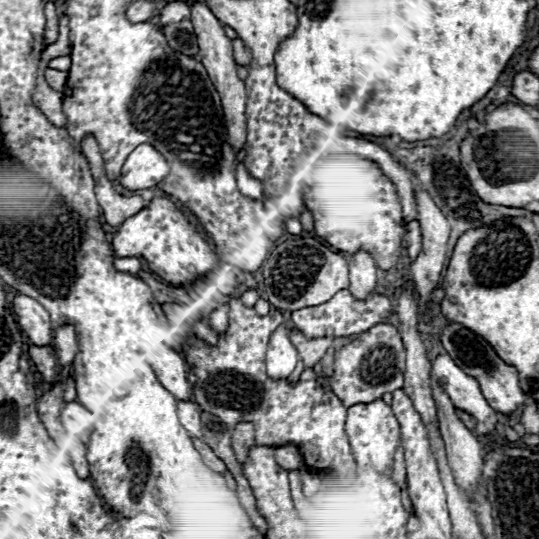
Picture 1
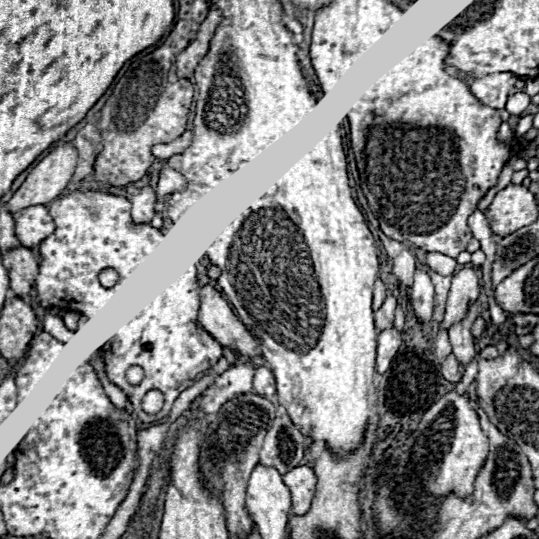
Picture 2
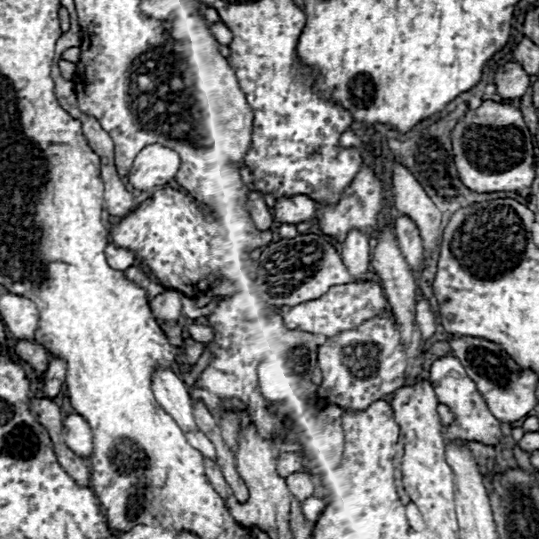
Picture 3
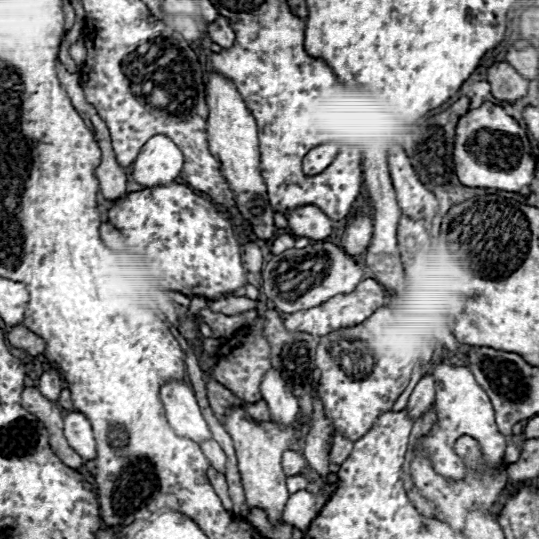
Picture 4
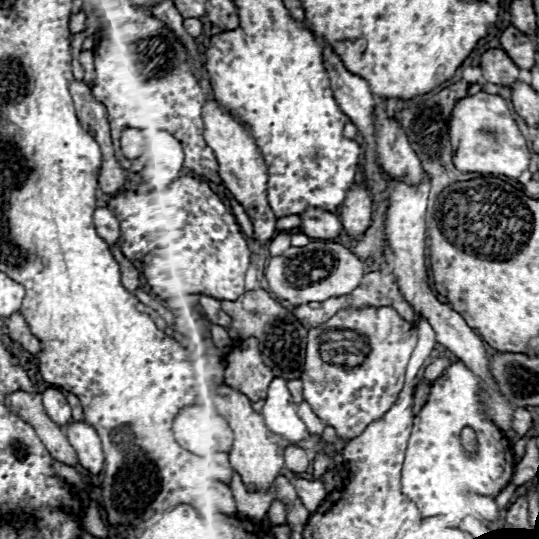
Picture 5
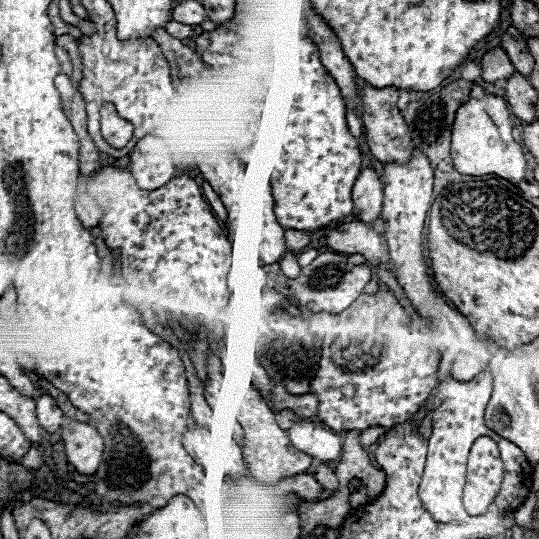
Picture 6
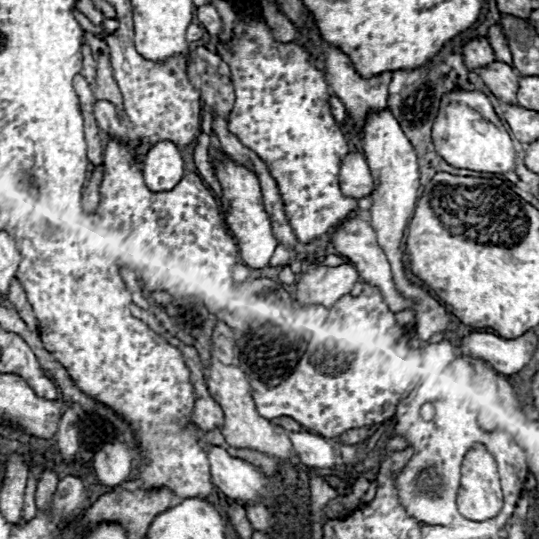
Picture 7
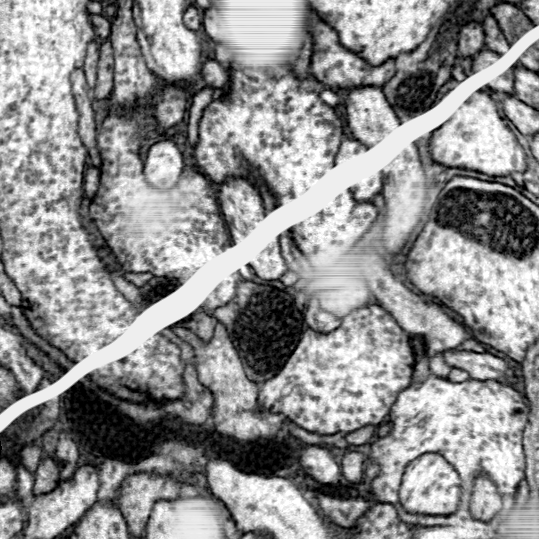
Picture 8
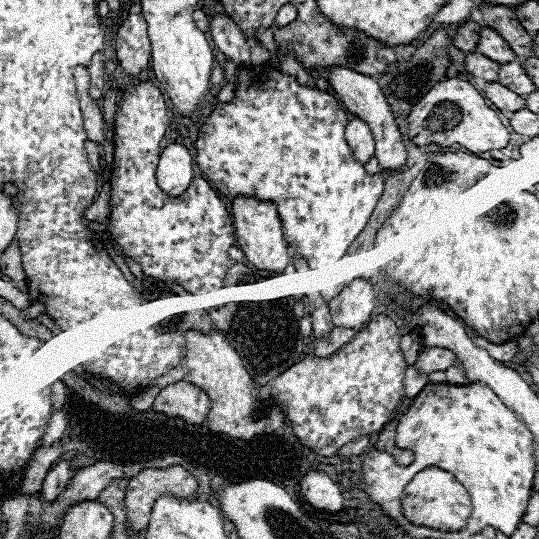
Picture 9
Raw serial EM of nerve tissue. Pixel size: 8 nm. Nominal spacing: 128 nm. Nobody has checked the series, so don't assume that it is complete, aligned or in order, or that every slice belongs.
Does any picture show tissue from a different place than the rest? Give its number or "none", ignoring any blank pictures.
2

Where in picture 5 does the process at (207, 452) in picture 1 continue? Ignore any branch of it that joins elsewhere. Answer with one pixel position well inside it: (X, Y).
(222, 496)

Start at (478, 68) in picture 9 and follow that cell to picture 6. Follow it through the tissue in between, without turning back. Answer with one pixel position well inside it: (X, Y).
(523, 96)

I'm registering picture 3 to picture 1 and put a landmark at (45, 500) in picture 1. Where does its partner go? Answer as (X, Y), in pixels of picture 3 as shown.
(45, 517)

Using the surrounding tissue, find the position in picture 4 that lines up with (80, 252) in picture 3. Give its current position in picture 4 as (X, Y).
(78, 247)

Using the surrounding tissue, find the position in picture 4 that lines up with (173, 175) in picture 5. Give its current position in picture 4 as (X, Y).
(175, 181)

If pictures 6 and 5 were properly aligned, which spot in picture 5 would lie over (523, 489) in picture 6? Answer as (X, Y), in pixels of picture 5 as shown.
(510, 481)

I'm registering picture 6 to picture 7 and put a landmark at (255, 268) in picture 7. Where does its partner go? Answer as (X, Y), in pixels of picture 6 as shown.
(267, 271)

